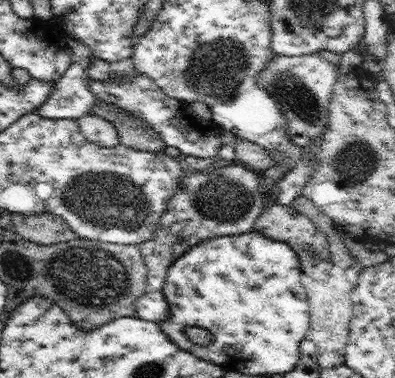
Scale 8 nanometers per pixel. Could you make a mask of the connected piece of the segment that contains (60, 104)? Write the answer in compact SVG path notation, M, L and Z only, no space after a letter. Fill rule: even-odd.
M67 30L65 31L63 37L71 48L72 64L54 83L46 102L37 108L37 113L42 118L52 120L82 118L91 112L96 102L88 86L90 78L86 69L93 52L71 34L67 34Z

